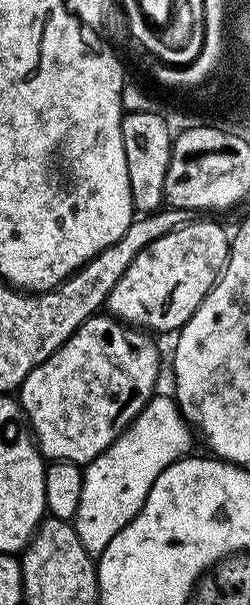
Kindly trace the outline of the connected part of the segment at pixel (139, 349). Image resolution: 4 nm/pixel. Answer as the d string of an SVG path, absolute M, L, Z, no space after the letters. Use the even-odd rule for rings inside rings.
M97 313L24 378L18 388L18 407L34 432L45 460L70 459L87 465L135 421L138 413L142 413L148 400L157 394L156 382L160 379L160 351L151 338L155 339L111 314Z

